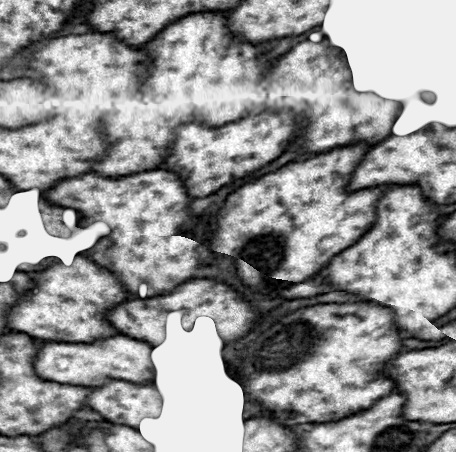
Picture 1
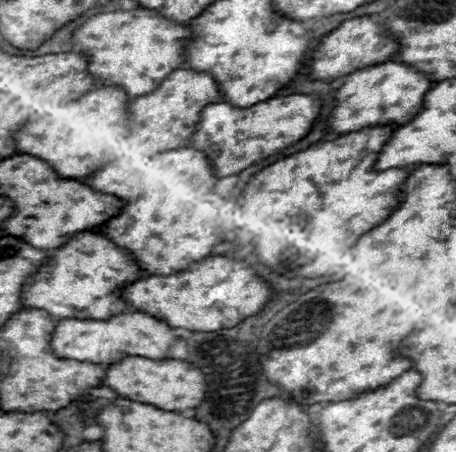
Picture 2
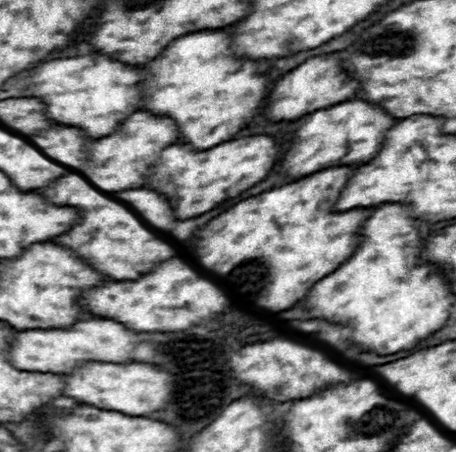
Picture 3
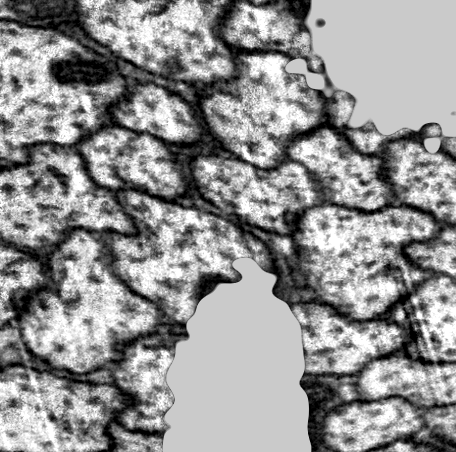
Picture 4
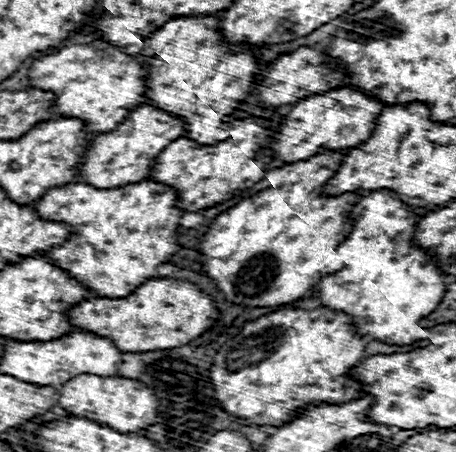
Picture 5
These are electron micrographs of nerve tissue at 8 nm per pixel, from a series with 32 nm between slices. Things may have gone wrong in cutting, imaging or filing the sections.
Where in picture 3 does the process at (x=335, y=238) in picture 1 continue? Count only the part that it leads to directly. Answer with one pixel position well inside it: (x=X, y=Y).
(x=266, y=254)

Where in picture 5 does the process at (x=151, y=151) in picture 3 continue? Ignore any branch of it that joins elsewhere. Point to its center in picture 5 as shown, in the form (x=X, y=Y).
(x=123, y=158)

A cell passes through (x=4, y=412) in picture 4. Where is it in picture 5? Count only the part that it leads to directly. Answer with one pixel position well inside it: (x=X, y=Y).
(x=451, y=384)

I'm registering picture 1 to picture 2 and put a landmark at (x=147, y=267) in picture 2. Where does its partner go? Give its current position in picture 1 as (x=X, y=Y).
(x=128, y=289)

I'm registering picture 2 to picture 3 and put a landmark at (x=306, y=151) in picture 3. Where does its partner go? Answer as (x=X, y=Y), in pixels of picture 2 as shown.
(x=342, y=112)

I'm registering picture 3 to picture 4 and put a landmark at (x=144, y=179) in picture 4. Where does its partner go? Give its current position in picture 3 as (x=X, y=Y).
(x=318, y=157)

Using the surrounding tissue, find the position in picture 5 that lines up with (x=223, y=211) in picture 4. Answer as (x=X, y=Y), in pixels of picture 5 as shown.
(x=256, y=186)

